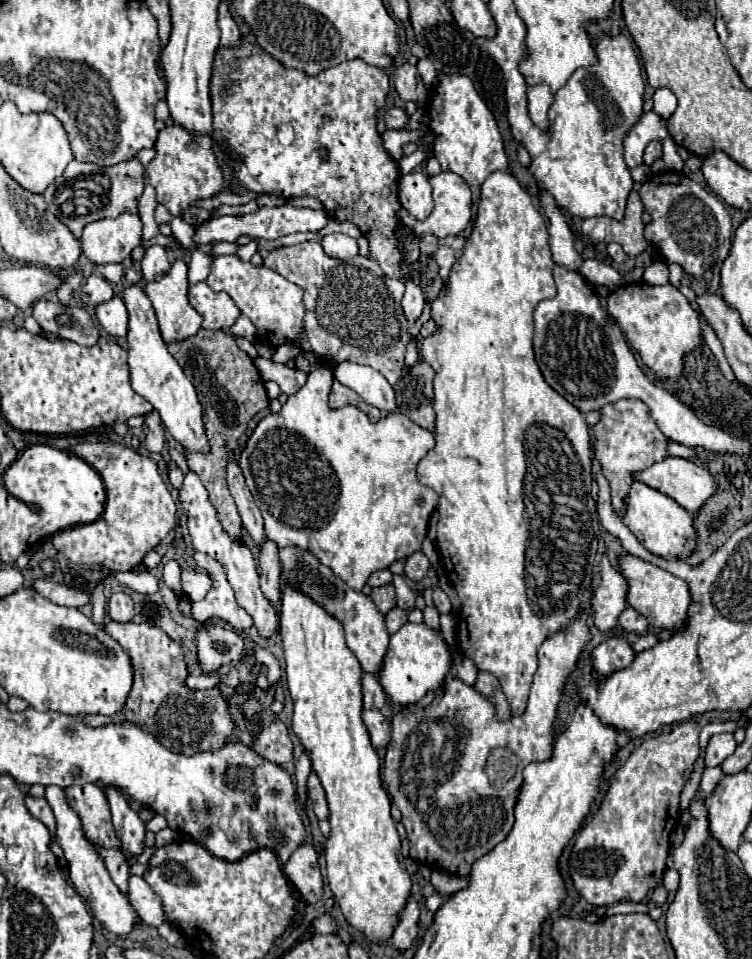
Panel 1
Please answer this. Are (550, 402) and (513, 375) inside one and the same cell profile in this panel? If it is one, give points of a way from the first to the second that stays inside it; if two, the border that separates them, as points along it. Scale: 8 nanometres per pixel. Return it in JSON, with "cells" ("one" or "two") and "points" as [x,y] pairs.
{"cells":"one","points":[[530,388]]}

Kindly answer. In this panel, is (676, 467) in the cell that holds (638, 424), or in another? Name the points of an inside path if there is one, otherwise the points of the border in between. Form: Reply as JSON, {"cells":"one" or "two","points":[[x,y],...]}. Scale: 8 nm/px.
{"cells":"two","points":[[634,481],[632,477],[634,471],[645,470],[652,463],[660,462],[660,459],[668,455]]}

